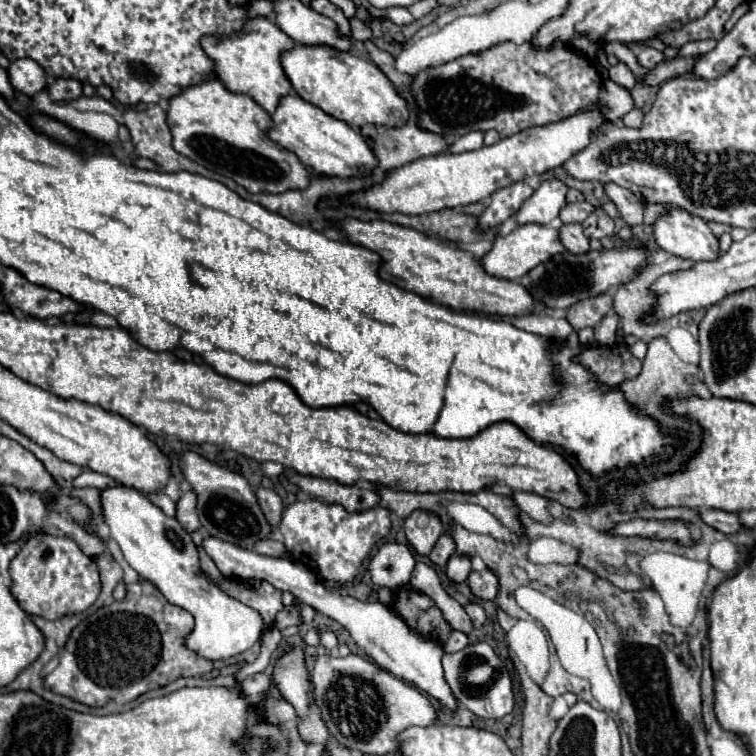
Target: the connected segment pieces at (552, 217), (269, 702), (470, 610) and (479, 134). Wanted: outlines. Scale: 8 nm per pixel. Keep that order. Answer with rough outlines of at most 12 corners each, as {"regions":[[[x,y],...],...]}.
{"regions":[[[560,179],[542,181],[516,213],[518,223],[556,223],[568,205]],[[266,699],[266,721],[288,723],[298,721],[292,705]],[[480,603],[464,605],[474,627],[482,627],[486,619]],[[474,131],[450,145],[452,153],[480,149],[484,131]]]}

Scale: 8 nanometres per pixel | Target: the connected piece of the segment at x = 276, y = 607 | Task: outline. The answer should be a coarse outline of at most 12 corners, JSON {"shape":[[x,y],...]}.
{"shape":[[242,579],[218,587],[262,615],[266,629],[284,609],[282,591],[262,581],[252,587]]}

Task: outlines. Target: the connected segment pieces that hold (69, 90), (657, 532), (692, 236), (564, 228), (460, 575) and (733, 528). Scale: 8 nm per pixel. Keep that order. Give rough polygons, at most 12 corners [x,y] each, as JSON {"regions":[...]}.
{"regions":[[[52,79],[48,91],[52,101],[72,101],[82,95],[76,79]],[[632,519],[614,527],[618,535],[674,539],[692,545],[690,531],[678,521]],[[668,209],[654,223],[658,247],[690,261],[720,257],[706,221]],[[562,223],[560,243],[568,251],[590,249],[580,223]],[[454,553],[446,565],[452,581],[466,581],[470,557]],[[702,507],[706,525],[736,533],[742,529],[736,513]]]}

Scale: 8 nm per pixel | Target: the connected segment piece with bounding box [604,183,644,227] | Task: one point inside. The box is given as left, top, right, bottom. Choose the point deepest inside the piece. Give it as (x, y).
(631, 209)

